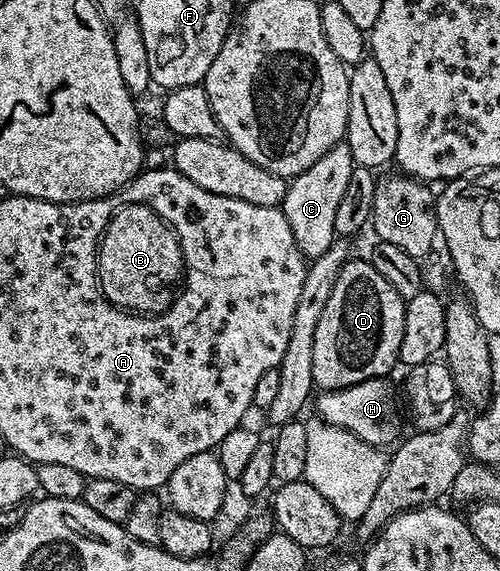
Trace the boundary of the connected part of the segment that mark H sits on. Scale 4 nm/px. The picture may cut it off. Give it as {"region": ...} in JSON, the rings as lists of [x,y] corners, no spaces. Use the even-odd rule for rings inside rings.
{"region":[[[372,377],[363,383],[355,383],[351,387],[318,392],[315,397],[315,405],[317,401],[316,416],[335,427],[343,427],[347,431],[351,431],[351,435],[363,439],[363,443],[368,445],[396,446],[402,436],[403,413],[401,409],[397,410],[399,393],[397,389],[393,390],[391,382],[392,380],[383,377]]]}

